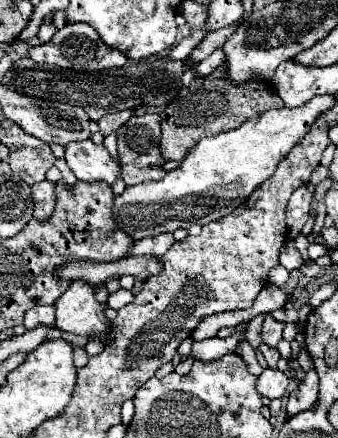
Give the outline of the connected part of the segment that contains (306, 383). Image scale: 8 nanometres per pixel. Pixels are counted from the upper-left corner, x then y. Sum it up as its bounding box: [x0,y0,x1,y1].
[286,371,318,417]

